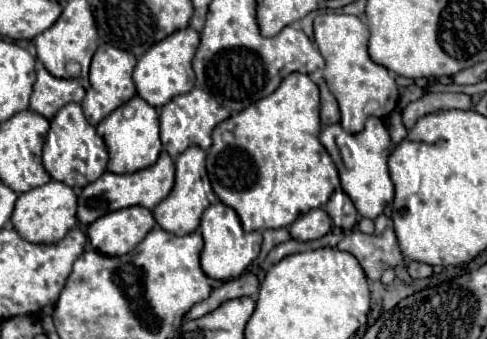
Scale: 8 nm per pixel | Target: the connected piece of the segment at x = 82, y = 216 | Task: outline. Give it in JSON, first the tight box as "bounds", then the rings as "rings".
{"bounds":[77,151,175,225],"rings":[[[161,151],[157,163],[153,163],[147,169],[135,171],[135,173],[127,173],[127,175],[115,175],[105,171],[95,183],[89,183],[87,187],[81,189],[79,193],[79,201],[77,201],[77,217],[81,223],[89,225],[95,219],[117,211],[117,209],[125,209],[125,207],[133,207],[133,205],[141,205],[147,209],[153,209],[155,203],[163,201],[175,181],[175,161],[167,155],[167,151]]]}

